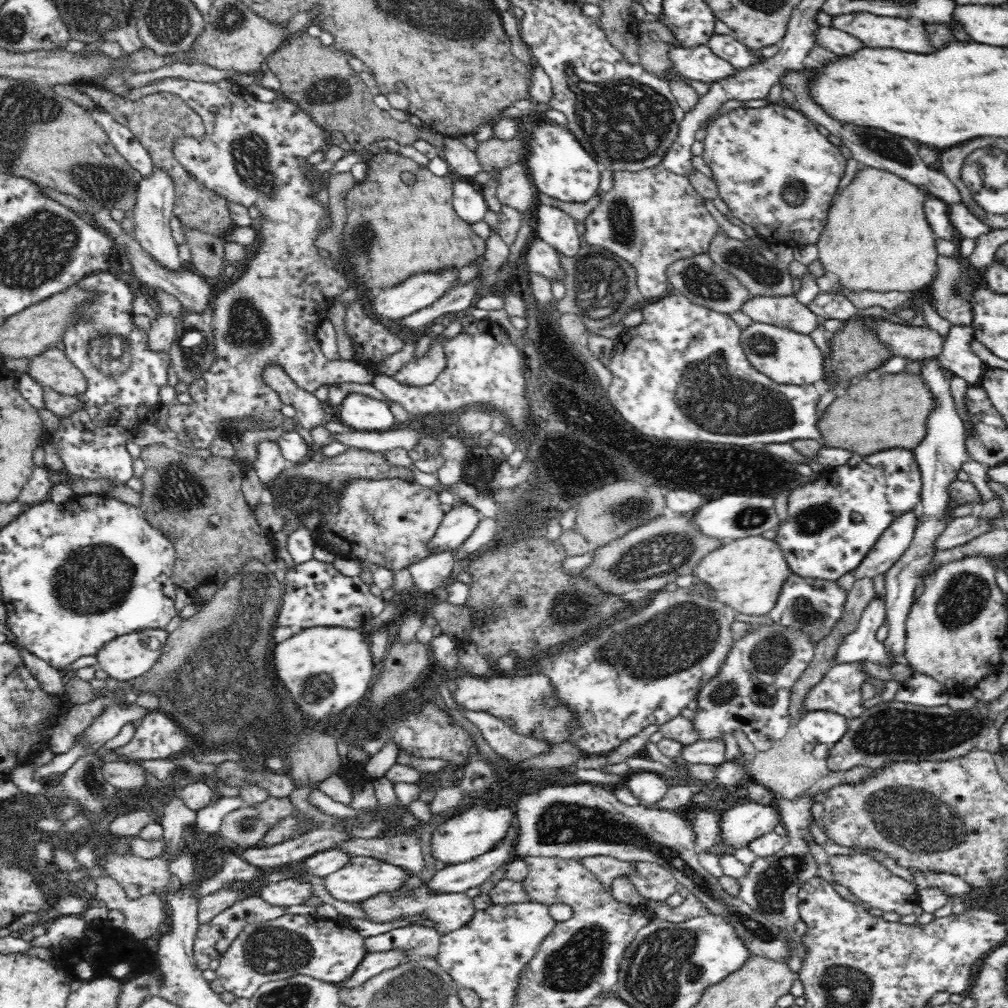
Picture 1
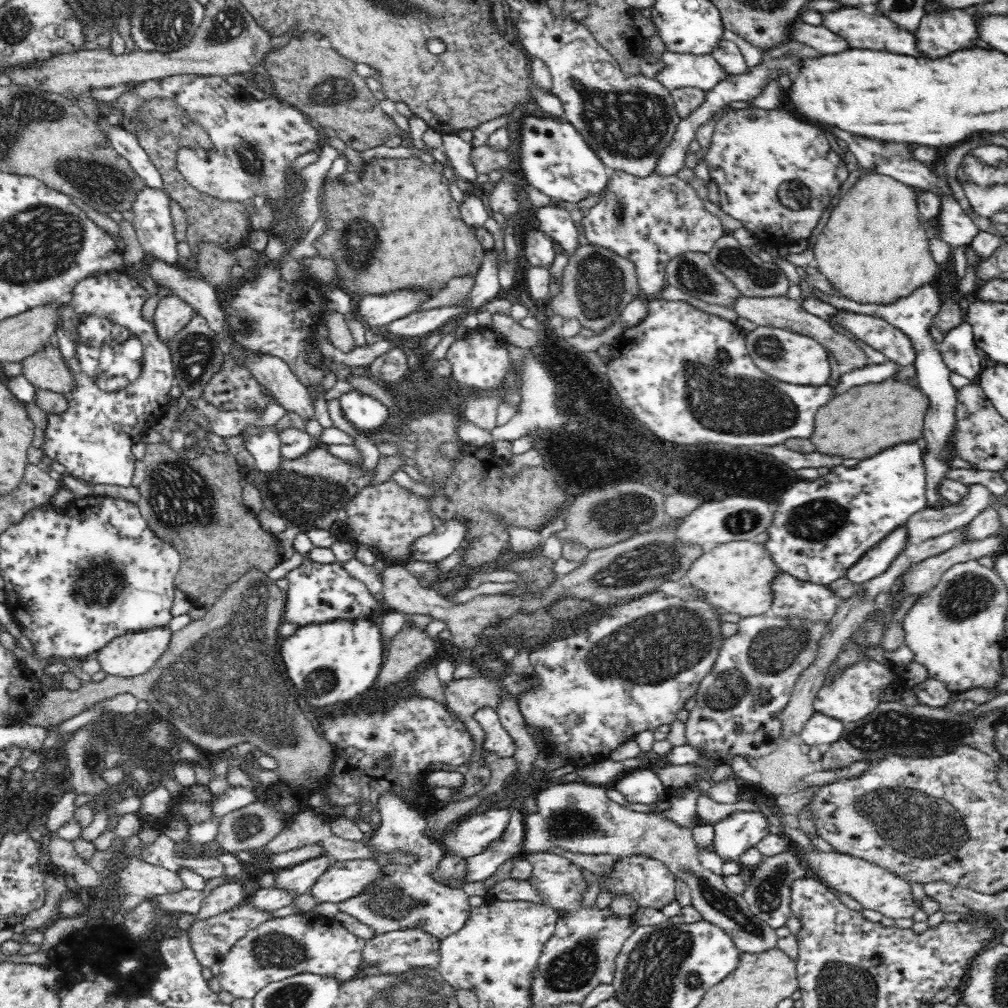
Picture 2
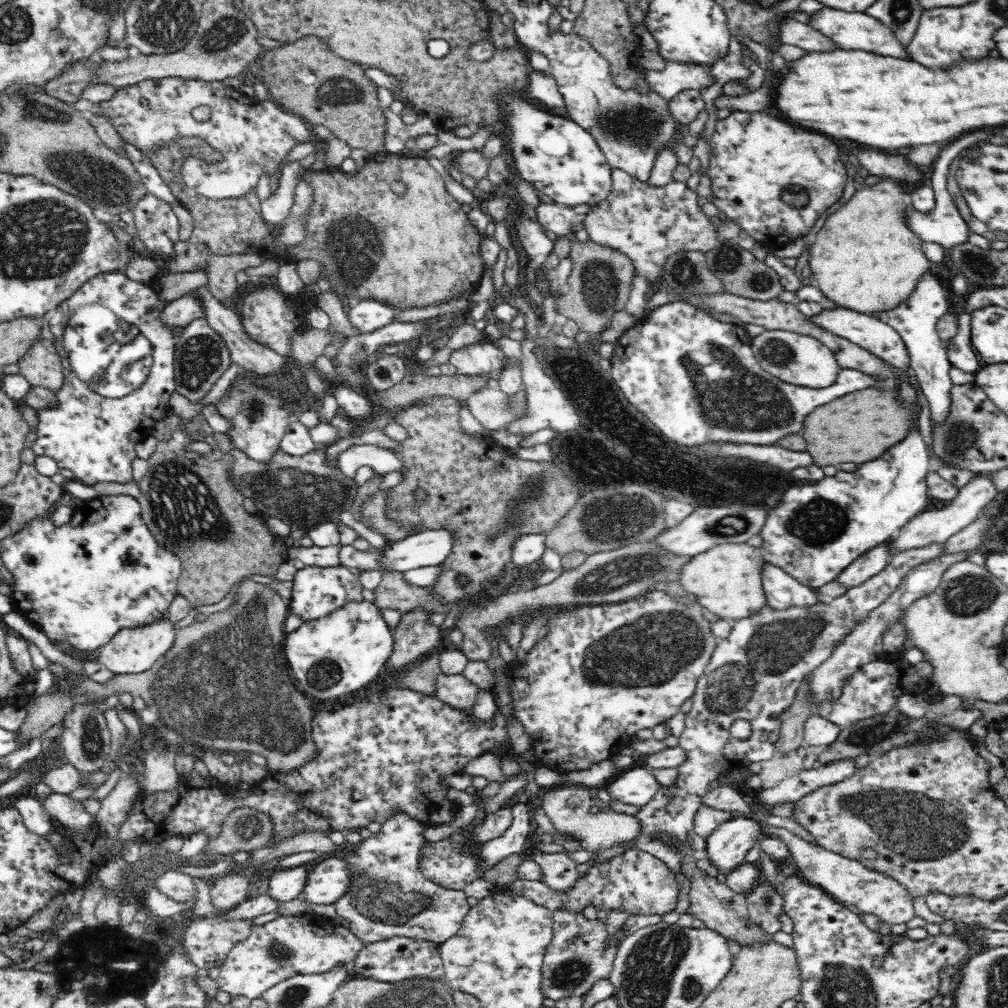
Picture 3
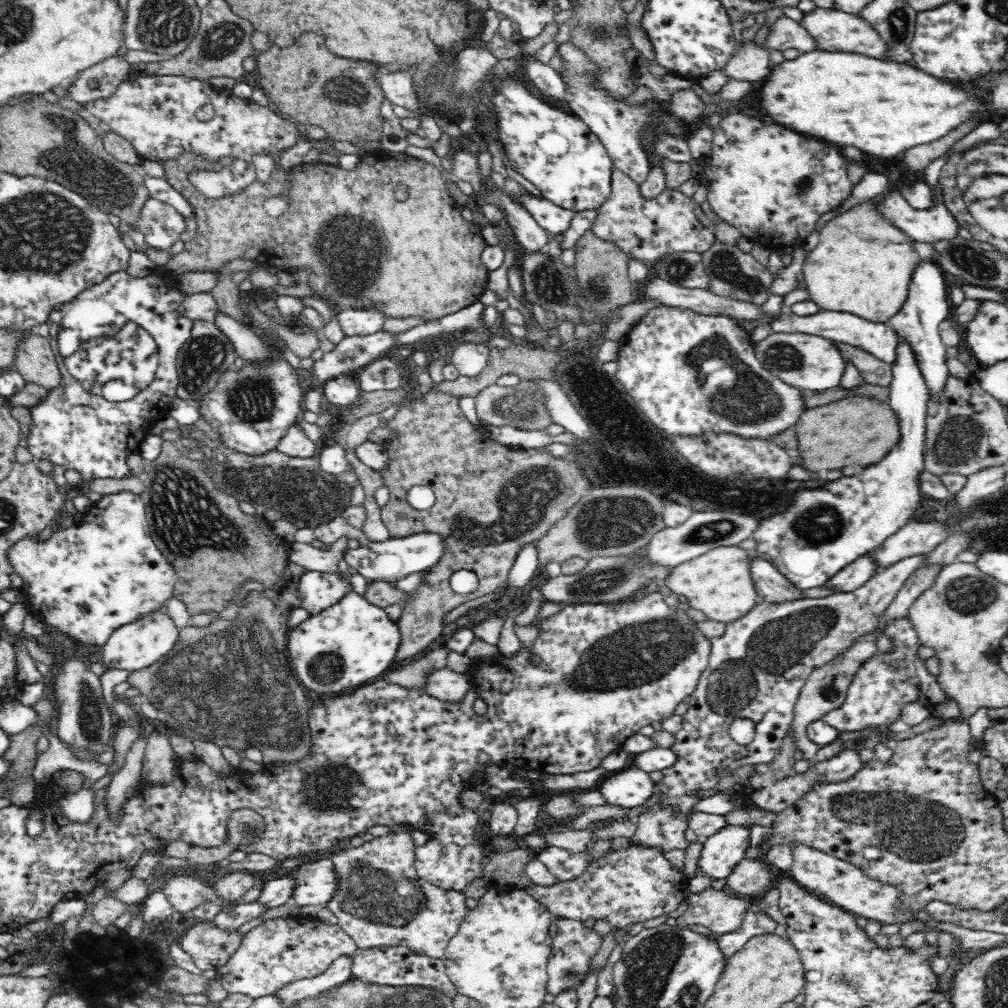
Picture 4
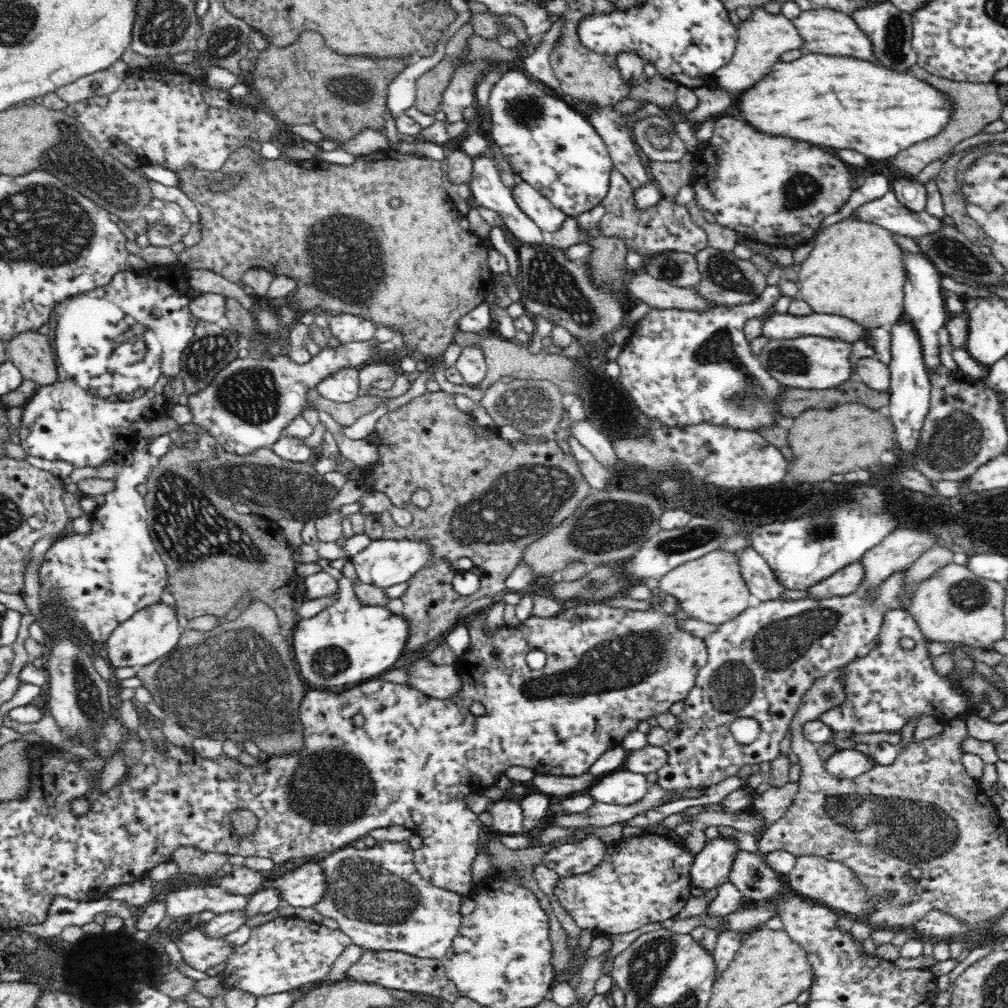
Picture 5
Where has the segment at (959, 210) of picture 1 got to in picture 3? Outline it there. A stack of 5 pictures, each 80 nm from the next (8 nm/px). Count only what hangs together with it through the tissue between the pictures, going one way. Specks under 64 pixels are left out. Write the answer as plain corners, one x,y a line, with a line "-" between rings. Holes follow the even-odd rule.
978,130
978,132
970,132
970,134
966,134
966,136
962,136
960,140
956,140
954,144
950,144
950,146
946,146
944,150
941,150
940,156
933,164
934,172
930,176
930,185
932,187
932,191
934,192
934,208
930,212
920,212
915,209
912,212
907,212
904,214
904,223
906,223
906,227
912,231
921,242
936,242
940,244
943,248
950,248
950,246
956,246
956,244
964,244
964,242
968,242
968,234
970,234
971,230
968,228
966,221
960,215
960,211
956,209
954,206
954,201
952,201
952,197
950,197
950,193
947,191
947,182
946,176
949,172
950,164
952,160
964,150
971,149
973,146
970,144
974,144
974,142
980,142
982,140
982,144
986,142
990,138
990,134
988,132
984,132
984,130

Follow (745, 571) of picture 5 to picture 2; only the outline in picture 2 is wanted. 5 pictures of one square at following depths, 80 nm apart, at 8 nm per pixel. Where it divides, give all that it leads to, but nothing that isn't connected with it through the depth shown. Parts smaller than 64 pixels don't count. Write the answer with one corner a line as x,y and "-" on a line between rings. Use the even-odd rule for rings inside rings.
779,570
772,580
770,614
781,618
799,616
808,620
831,620
839,599
826,585
796,579

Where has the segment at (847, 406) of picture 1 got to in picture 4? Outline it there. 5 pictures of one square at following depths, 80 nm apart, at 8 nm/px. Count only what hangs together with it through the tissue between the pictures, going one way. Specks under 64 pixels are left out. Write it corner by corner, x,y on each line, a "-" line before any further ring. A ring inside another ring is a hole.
854,395
851,397
846,397
834,402
831,402
827,405
817,406
814,408
807,408
802,414
800,414
798,418
798,422
793,425
794,434
796,437
796,447
795,452
797,456
800,456
802,462
800,462
800,466
812,473
812,474
820,474
824,476
820,470
842,470
845,466
852,466
853,464
858,464
858,466
868,467
870,465
875,465
877,462
880,462
891,450
892,447
895,446
896,442
898,442
898,438
900,438
900,427
898,427
898,417
896,417
896,413
890,409
889,403
882,403
882,401
876,401
876,399
870,399
870,397
864,397
860,395

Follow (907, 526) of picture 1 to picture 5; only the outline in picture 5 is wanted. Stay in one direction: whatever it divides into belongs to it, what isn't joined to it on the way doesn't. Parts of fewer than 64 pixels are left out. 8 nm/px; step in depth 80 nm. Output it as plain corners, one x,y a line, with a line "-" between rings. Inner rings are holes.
859,562
846,566
842,571
832,574
829,578
805,589
808,599
827,599
830,597
852,594
861,586
864,568

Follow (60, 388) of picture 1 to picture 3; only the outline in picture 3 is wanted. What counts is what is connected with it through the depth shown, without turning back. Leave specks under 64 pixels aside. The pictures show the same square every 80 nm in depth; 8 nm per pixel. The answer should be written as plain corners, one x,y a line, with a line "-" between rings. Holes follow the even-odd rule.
39,337
32,346
28,348
28,352
17,362
19,373
34,386
44,387
53,391
58,390
63,383
63,375
61,371
60,357
56,355
53,342
49,339

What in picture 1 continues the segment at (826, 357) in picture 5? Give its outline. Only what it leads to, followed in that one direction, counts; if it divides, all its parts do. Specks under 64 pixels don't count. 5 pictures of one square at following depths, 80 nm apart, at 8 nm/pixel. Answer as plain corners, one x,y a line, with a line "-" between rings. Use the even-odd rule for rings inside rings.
752,323
741,329
740,342
754,368
778,384
821,385
825,374
825,358
810,335
800,334
780,325

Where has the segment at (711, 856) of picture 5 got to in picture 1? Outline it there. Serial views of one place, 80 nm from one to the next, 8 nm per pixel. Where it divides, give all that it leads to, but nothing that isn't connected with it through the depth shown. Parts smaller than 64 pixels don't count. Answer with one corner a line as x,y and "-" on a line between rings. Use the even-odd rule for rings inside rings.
753,801
740,803
720,815
718,820
719,841
722,841
724,847
732,849
732,854
734,854
736,849
747,847
747,844
755,841
756,838
772,832
779,823
782,823
780,815
771,805

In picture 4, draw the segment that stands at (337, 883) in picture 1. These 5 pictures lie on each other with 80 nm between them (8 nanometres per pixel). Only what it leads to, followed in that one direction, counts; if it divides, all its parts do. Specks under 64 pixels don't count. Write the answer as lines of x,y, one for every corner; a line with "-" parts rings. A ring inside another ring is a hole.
330,859
302,863
290,873
294,879
290,903
296,907
324,905
336,892
336,875

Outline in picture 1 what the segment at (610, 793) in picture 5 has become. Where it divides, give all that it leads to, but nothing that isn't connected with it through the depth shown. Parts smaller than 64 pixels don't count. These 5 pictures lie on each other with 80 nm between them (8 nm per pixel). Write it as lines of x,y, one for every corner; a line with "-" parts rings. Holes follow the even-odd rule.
632,771
626,776
625,786
639,801
648,804
660,802
670,787
661,774
646,771

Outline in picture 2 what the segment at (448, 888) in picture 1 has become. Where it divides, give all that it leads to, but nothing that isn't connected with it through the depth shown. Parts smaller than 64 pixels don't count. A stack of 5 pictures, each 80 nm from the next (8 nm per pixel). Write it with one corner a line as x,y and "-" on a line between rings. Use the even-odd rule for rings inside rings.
514,808
503,835
490,843
480,854
467,859
465,882
482,882
492,876
500,865
522,850
525,839
524,809

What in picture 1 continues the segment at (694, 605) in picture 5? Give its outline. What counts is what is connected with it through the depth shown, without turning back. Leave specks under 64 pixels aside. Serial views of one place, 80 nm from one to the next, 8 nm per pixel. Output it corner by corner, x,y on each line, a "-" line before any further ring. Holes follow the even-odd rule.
762,536
727,541
701,558
692,576
715,592
720,604
748,616
768,616
774,608
780,587
793,573
787,568
779,545

